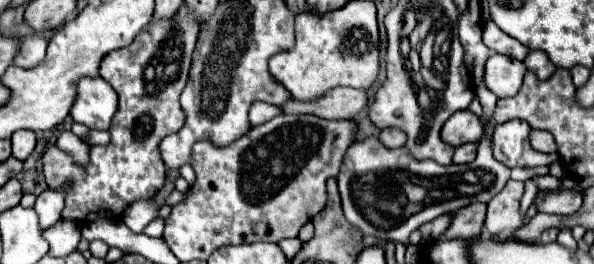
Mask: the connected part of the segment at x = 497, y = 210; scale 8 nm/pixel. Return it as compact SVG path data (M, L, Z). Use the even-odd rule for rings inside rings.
M510 179L490 203L484 229L488 233L508 237L523 224L523 215L520 213L520 200L524 195L524 183Z

